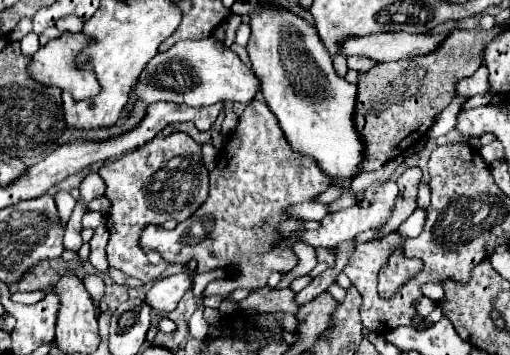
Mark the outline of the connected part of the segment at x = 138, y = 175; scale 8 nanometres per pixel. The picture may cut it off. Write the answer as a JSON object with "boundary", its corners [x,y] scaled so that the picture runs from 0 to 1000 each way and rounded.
{"boundary":[[[337,375],[329,386],[302,386],[286,408],[243,431],[208,459],[192,482],[208,515],[208,555],[220,566],[212,651],[212,735],[216,752],[267,780],[278,797],[298,797],[333,741],[290,741],[275,696],[275,662],[286,634],[314,634],[333,617],[369,617],[404,561],[408,482],[396,454],[396,403],[384,403],[369,375]]]}

